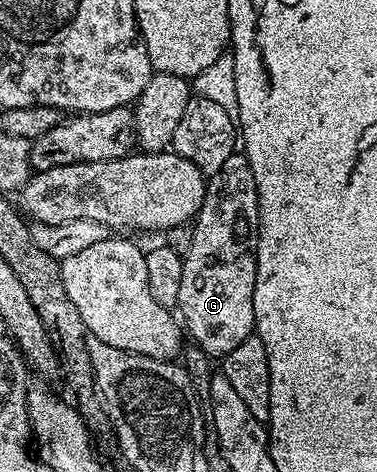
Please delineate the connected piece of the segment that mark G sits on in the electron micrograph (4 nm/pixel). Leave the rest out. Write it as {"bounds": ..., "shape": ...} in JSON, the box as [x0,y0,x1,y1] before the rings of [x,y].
{"bounds":[176,153,258,361],"shape":[[[236,153],[232,157],[228,157],[228,161],[224,161],[224,165],[220,165],[218,172],[207,178],[204,201],[197,215],[192,220],[192,226],[194,229],[192,233],[192,245],[182,255],[183,276],[180,282],[180,293],[176,307],[178,311],[182,310],[180,319],[184,324],[185,330],[188,332],[189,338],[191,335],[194,338],[191,340],[193,340],[205,355],[210,356],[211,360],[218,361],[228,353],[232,353],[232,349],[236,349],[236,345],[240,345],[240,341],[244,341],[249,335],[255,334],[254,286],[256,285],[256,261],[258,260],[256,254],[258,250],[258,190],[256,189],[256,177],[252,177],[252,165],[248,165],[245,154]]]}

